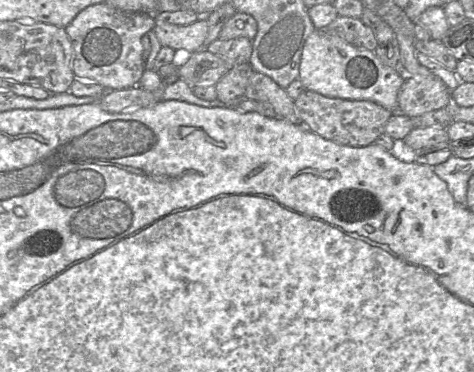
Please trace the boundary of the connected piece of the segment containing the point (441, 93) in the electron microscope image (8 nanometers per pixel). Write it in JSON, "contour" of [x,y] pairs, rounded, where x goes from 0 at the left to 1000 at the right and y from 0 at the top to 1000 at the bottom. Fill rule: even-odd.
{"contour":[[[854,202],[838,301],[869,317],[941,288],[949,272],[951,242],[930,210]]]}

